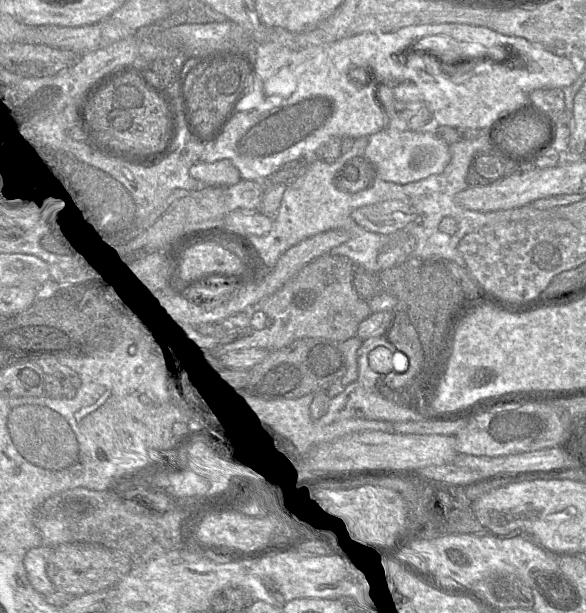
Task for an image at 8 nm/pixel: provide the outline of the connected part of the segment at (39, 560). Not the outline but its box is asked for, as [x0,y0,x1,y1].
[23,547,54,595]

